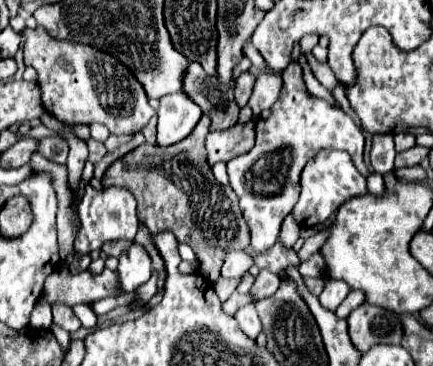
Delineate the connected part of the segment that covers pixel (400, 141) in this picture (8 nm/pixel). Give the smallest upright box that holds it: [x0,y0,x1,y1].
[394,133,416,151]

